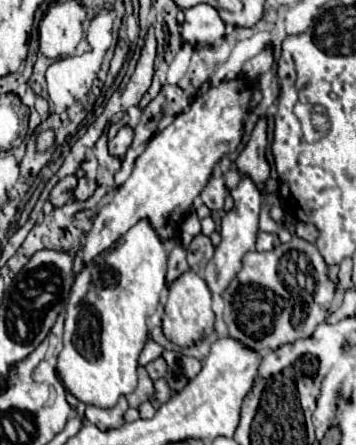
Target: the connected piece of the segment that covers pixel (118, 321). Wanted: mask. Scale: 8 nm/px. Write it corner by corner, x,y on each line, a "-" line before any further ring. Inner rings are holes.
144,218
112,250
92,258
76,274
66,304
64,350
58,356
58,372
80,402
112,408
120,396
136,388
138,354
148,338
146,316
156,310
166,286
166,258
166,244

